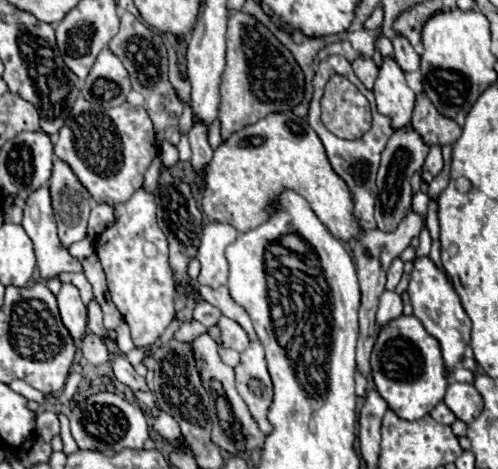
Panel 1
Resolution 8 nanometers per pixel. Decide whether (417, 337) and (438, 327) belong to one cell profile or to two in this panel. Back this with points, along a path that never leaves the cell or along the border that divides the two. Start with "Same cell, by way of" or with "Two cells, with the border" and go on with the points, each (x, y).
Two cells, with the border (413, 315), (422, 322), (426, 332), (430, 336), (434, 336), (440, 343), (444, 366), (450, 374)

